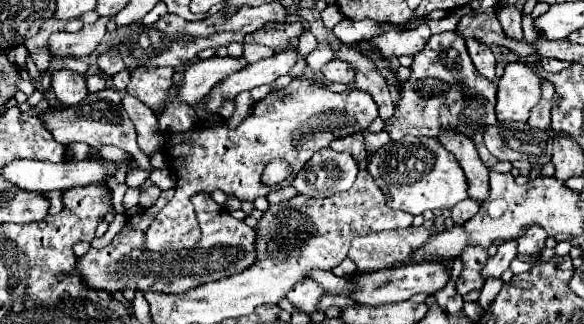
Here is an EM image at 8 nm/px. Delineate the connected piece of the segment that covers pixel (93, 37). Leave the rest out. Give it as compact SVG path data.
M99 17L91 25L83 25L77 33L53 33L49 37L49 47L53 55L73 55L73 57L85 57L89 55L103 39L105 25L111 21L111 17Z

